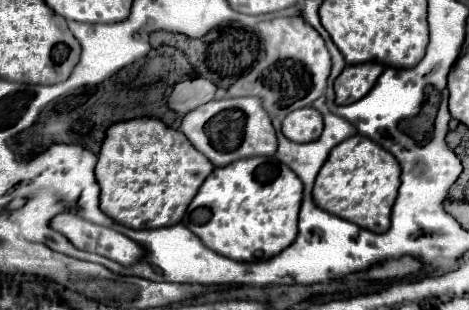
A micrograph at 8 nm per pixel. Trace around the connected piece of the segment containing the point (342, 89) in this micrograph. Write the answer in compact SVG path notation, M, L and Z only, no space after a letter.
M360 63L348 65L334 83L336 105L348 105L362 99L378 81L384 65L380 63Z

